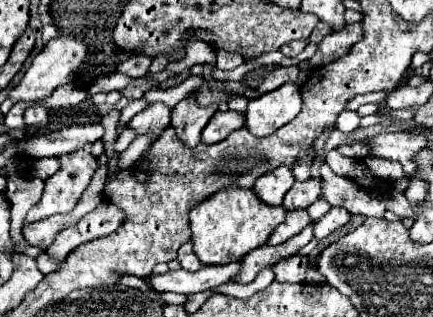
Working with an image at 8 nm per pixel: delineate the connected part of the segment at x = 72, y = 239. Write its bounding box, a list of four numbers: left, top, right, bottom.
[47,201,125,261]

